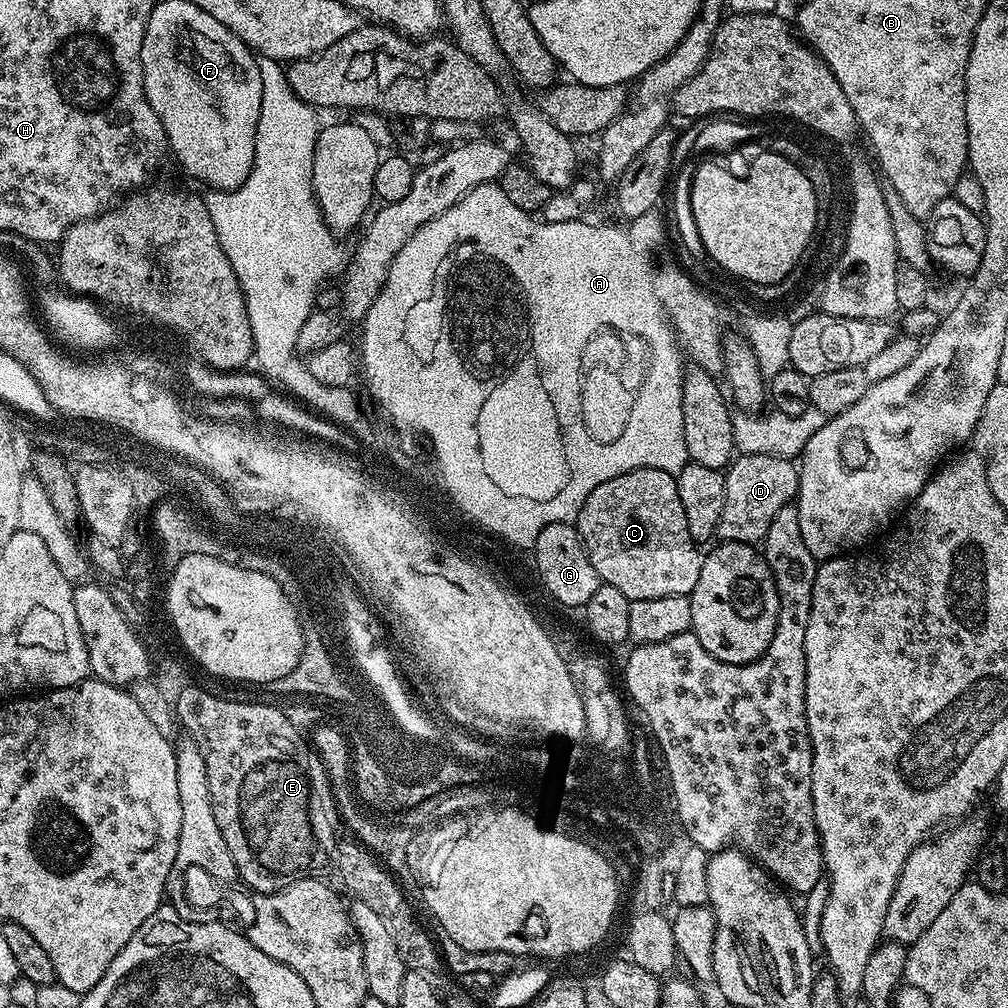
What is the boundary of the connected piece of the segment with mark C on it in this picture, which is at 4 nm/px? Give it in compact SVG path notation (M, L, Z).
M639 468L602 482L586 498L574 527L601 581L622 590L628 600L691 597L698 582L702 552L696 549L698 542L690 538L673 473Z

